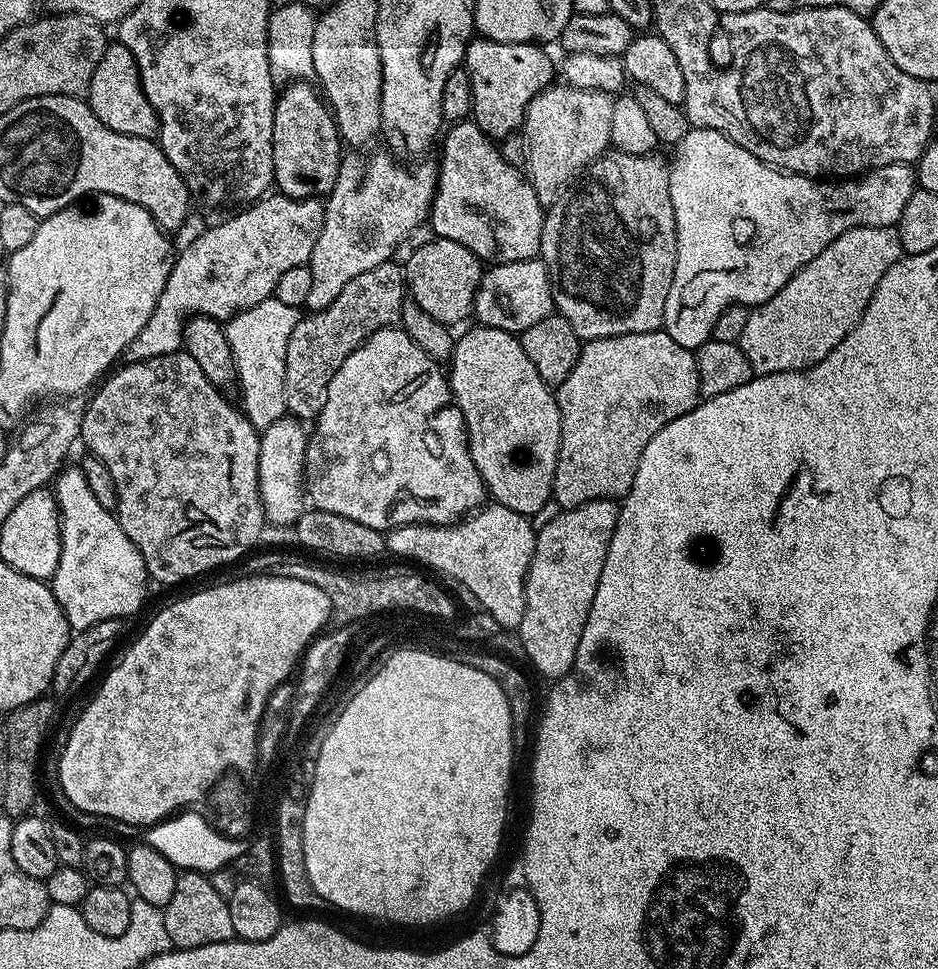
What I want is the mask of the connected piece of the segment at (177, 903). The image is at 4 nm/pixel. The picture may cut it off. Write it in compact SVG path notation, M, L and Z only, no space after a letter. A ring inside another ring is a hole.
M184 870L177 875L174 895L163 908L163 913L166 934L170 934L170 942L176 950L210 946L214 942L226 942L236 936L227 900L210 886L207 875L199 871Z

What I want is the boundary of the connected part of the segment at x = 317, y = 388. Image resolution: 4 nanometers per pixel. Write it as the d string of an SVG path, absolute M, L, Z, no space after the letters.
M396 262L379 264L374 266L374 270L366 270L366 274L358 274L358 278L350 278L346 286L342 286L342 294L326 306L326 310L317 312L308 312L300 321L298 326L290 334L290 342L286 346L286 382L284 383L284 393L286 394L286 406L288 407L287 415L301 422L315 421L320 415L322 406L326 406L326 394L330 386L330 378L338 374L338 366L370 338L383 328L391 328L399 325L400 311L406 299L406 285L404 269Z

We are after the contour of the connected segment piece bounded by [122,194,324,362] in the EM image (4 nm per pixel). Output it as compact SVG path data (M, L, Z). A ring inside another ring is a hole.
M268 194L245 207L237 216L216 224L196 236L172 261L170 278L162 290L162 298L158 298L158 306L154 306L154 314L150 314L150 322L138 330L138 338L130 342L130 346L122 354L128 362L149 360L166 354L181 351L184 342L184 326L190 316L209 316L221 322L227 322L239 312L258 306L258 302L269 299L278 286L278 278L286 274L294 266L305 266L310 254L314 254L314 242L318 242L318 234L324 221L324 204L319 199L295 200L289 196Z

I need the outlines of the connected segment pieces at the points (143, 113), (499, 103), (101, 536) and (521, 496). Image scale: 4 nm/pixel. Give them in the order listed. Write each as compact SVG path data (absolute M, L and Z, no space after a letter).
M112 42L104 49L102 62L98 62L98 70L94 70L86 99L98 122L118 134L150 140L159 133L160 119L142 90L140 71L134 62L134 54L130 54L130 50L126 50L122 43Z
M474 38L469 42L462 67L470 78L471 119L493 141L499 142L517 131L524 123L532 99L553 83L557 65L554 60L552 64L551 58L540 48L543 47L539 43L507 44L487 38Z
M65 467L54 481L54 491L60 507L62 554L50 587L66 614L69 629L89 628L107 620L123 621L124 616L134 615L143 606L150 585L138 546L126 538L126 530L109 508L94 498L80 467Z
M472 326L472 329L461 340L459 337L455 341L450 367L452 369L447 369L446 375L448 383L452 386L452 399L455 400L456 405L462 410L464 424L468 427L468 449L470 450L470 458L474 460L474 466L482 478L487 495L495 503L506 506L518 514L529 518L535 517L535 512L542 511L552 500L552 483L554 482L556 463L558 462L558 450L560 449L560 411L558 410L555 391L546 382L542 382L542 378L538 378L538 370L534 370L530 358L526 358L526 350L522 350L519 335L507 332L506 330Z

